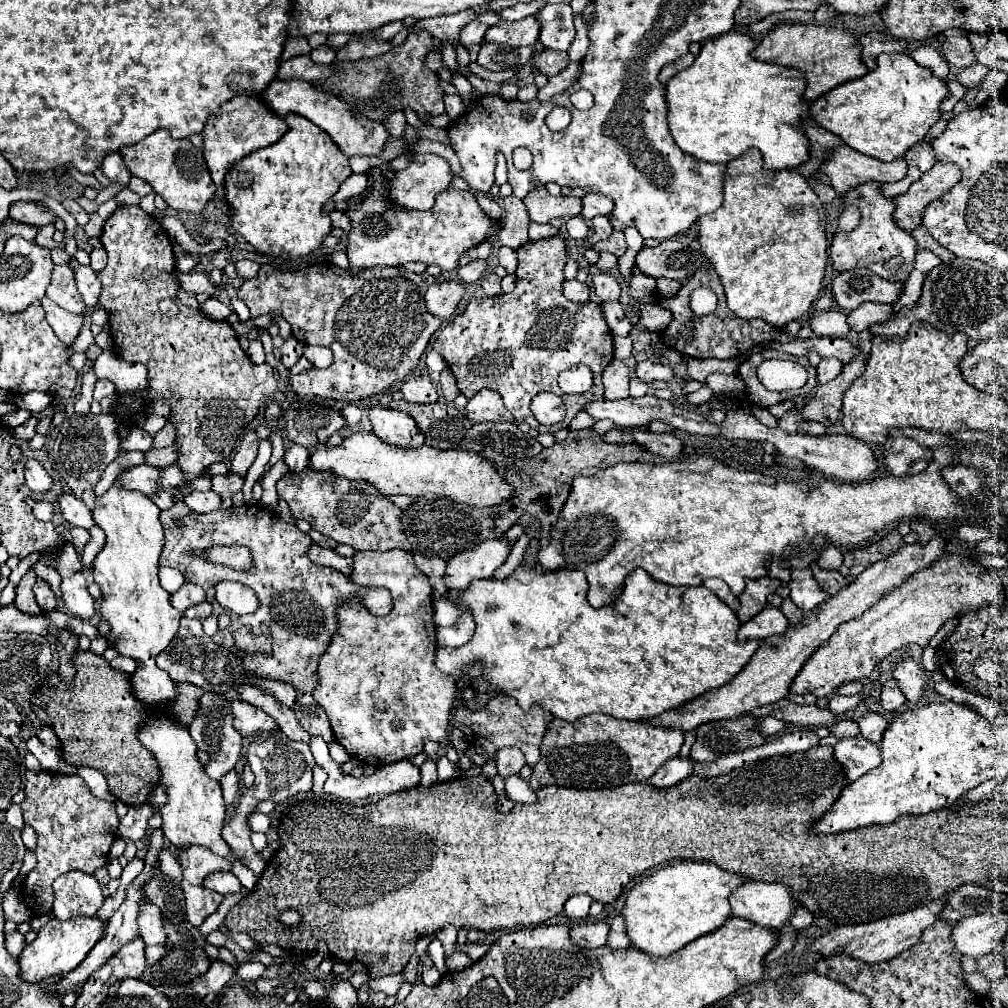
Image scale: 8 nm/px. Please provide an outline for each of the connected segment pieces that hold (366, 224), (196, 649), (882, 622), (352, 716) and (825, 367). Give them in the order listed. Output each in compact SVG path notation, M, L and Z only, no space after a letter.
M371 167L367 173L367 183L371 185L369 195L361 201L351 203L345 213L351 221L349 231L349 273L357 275L363 269L371 267L401 267L409 261L421 261L427 265L441 267L443 273L449 273L457 267L463 251L471 245L479 245L487 239L493 229L493 221L481 211L471 191L459 191L447 187L435 201L435 207L429 211L409 211L395 205L389 197L391 181L383 175L379 167Z
M183 617L177 635L169 643L169 647L163 653L157 655L155 661L157 661L159 669L167 671L169 677L175 683L189 681L189 683L195 683L197 687L201 687L203 691L211 691L211 693L217 693L217 695L227 695L227 697L239 699L239 693L237 693L239 687L243 687L247 683L253 683L255 687L259 687L263 691L269 691L279 703L283 703L287 707L293 707L295 697L297 697L297 689L291 683L285 683L285 681L279 681L279 679L265 679L261 675L255 675L255 673L247 671L243 667L243 661L239 659L239 655L235 655L233 651L227 651L225 647L217 647L217 643L203 633L203 625L197 619L191 621L191 619Z
M943 555L941 559L933 561L931 567L909 575L899 587L885 593L861 617L839 625L831 639L819 645L803 663L801 671L791 681L789 693L813 693L815 697L833 695L843 683L865 679L877 667L877 663L895 649L901 649L909 643L927 647L929 639L949 617L957 617L967 609L979 609L985 605L1001 607L1003 603L1005 589L997 575L987 573L967 557Z
M391 549L391 551L385 551L385 553L379 553L379 551L359 551L359 553L355 553L355 557L353 557L353 571L351 571L349 579L355 585L361 585L361 587L385 587L391 593L391 597L393 597L393 609L385 617L375 617L375 615L369 613L369 609L363 605L363 601L359 597L343 599L337 605L337 631L335 631L333 641L329 643L327 651L323 653L323 659L319 659L319 667L317 667L319 685L315 687L313 697L315 697L315 701L319 705L323 705L325 713L329 715L329 721L331 721L331 727L333 727L337 743L341 743L351 757L355 757L359 761L365 761L369 765L375 765L375 767L379 763L385 765L385 763L393 763L393 761L401 761L401 759L411 759L413 755L423 751L423 741L425 739L445 739L447 737L451 709L455 707L455 701L457 701L457 695L459 695L459 687L457 687L455 679L449 677L449 675L443 675L435 667L437 643L435 643L435 623L433 623L433 589L429 585L429 577L415 567L413 553L403 551L403 549Z
M823 357L821 363L817 365L817 379L819 383L829 383L831 379L835 379L835 375L839 375L839 371L843 369L843 363L835 357Z

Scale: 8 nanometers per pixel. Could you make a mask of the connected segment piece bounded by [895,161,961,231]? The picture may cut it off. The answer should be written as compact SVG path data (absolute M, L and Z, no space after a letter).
M937 161L927 173L915 181L905 195L895 197L895 221L905 229L913 231L921 223L923 209L943 193L947 193L961 179L961 167L951 161Z

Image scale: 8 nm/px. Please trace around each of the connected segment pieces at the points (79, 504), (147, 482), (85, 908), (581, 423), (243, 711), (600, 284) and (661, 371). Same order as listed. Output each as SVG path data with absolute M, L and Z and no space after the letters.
M63 493L63 495L57 499L57 503L59 503L59 507L61 507L63 517L65 517L71 525L83 527L83 529L91 529L91 527L95 525L89 507L87 507L83 501L79 501L75 495Z
M143 463L143 465L131 467L121 477L121 483L127 489L135 489L135 491L141 491L145 495L153 495L153 493L157 493L161 489L159 487L159 477L161 477L161 469L159 467Z
M69 871L61 875L55 883L55 903L53 915L59 921L75 919L75 917L93 917L97 909L103 905L103 891L93 875L83 871Z
M581 411L581 413L575 415L575 419L571 421L569 429L587 429L587 427L591 427L593 423L595 423L595 419L591 419L591 415L587 415L585 411Z
M231 701L231 713L233 713L235 729L245 737L257 733L269 733L277 729L277 723L265 711L245 701Z
M611 273L593 275L593 287L595 287L595 293L601 297L601 301L619 299L619 295L621 295L621 287Z
M641 361L635 365L635 375L645 381L645 383L651 383L655 379L661 379L661 381L669 381L673 377L673 371L669 365L661 365L661 363L651 363L651 361Z

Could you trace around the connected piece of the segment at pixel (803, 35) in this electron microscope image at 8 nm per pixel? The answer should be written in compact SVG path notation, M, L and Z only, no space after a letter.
M781 23L771 29L761 43L751 53L757 61L767 61L781 67L791 67L803 73L805 79L805 101L815 101L823 93L835 89L837 85L851 81L855 77L863 77L867 67L861 61L861 51L855 37L847 31L821 27L821 25L805 25L805 23Z

